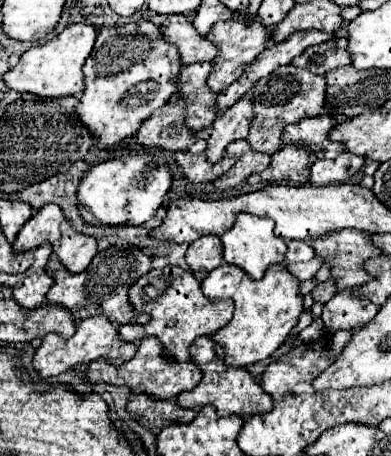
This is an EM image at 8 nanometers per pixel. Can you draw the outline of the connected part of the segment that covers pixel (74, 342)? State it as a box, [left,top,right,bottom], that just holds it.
[33,315,137,379]

